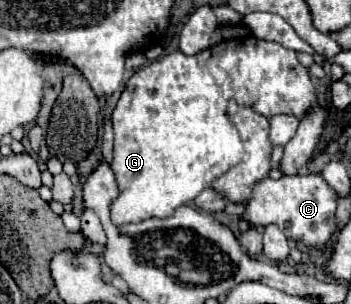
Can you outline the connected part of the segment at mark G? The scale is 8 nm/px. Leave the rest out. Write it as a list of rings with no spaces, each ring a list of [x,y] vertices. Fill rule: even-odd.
[[[244,37],[244,39],[232,39],[232,41],[222,41],[214,47],[208,47],[196,55],[184,55],[182,51],[174,51],[174,53],[168,53],[160,59],[154,59],[150,61],[150,65],[146,67],[140,67],[128,81],[126,81],[126,87],[118,99],[118,105],[116,109],[112,111],[112,127],[114,127],[114,161],[112,161],[112,171],[116,175],[116,181],[118,181],[118,187],[120,187],[120,197],[112,203],[110,207],[110,213],[112,213],[112,223],[120,225],[120,223],[138,223],[138,221],[144,221],[144,219],[150,219],[150,217],[170,217],[176,207],[180,205],[186,205],[186,203],[192,203],[216,177],[224,175],[230,167],[234,167],[240,157],[242,157],[242,141],[240,141],[240,135],[238,131],[234,129],[234,125],[230,123],[228,119],[228,99],[236,99],[238,105],[246,105],[246,107],[254,107],[260,115],[264,117],[272,117],[276,113],[294,113],[300,109],[300,117],[304,117],[304,113],[316,103],[316,93],[314,93],[314,83],[308,75],[308,69],[304,65],[298,63],[296,59],[296,51],[292,49],[286,49],[282,47],[280,43],[274,43],[274,41],[262,41],[262,39],[256,39],[256,37]],[[288,83],[290,83],[290,101],[288,97],[276,97],[276,93],[286,93],[288,91]]]

